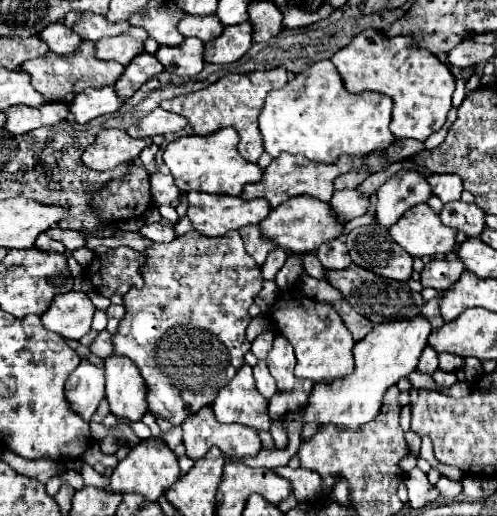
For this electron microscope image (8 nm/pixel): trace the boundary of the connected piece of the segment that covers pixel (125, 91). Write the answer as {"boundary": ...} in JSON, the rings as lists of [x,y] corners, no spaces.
{"boundary":[[[143,52],[141,56],[135,56],[135,60],[131,60],[131,64],[125,68],[123,76],[115,84],[117,96],[121,100],[131,98],[147,80],[151,80],[153,76],[157,76],[163,70],[165,70],[163,64],[153,54]]]}

